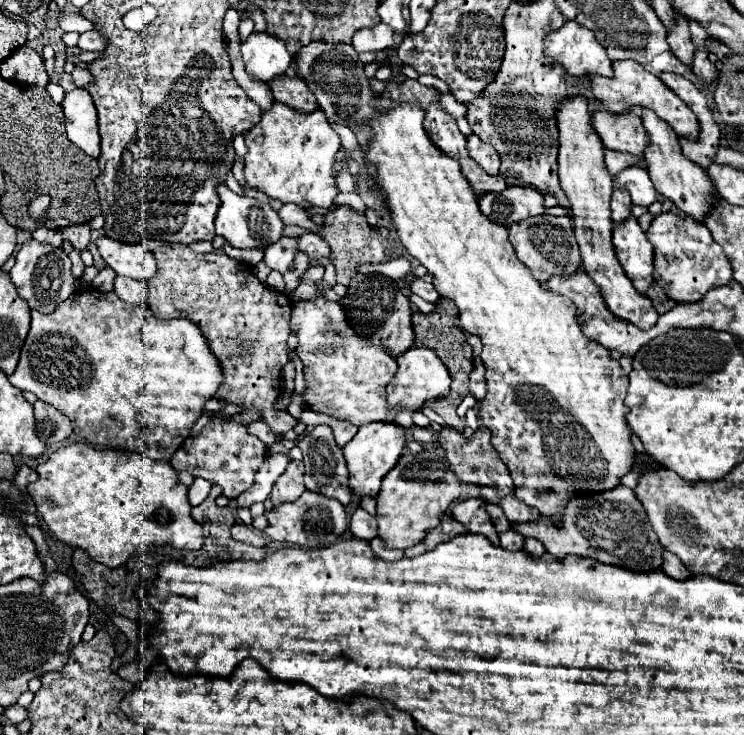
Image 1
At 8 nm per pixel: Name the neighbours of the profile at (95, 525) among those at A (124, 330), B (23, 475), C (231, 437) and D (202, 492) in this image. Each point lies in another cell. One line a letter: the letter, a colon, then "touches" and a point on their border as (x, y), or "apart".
A: touches (126, 450)
B: touches (33, 481)
C: touches (173, 467)
D: touches (188, 497)

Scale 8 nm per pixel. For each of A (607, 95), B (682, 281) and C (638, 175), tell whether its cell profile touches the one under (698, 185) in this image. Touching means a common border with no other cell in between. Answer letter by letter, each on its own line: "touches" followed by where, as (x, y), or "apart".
A: touches (659, 118)
B: touches (692, 219)
C: touches (651, 179)

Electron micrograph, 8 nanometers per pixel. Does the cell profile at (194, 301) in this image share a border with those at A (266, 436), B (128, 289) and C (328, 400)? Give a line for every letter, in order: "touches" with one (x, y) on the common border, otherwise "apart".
A: touches (270, 428)
B: touches (148, 296)
C: touches (289, 317)

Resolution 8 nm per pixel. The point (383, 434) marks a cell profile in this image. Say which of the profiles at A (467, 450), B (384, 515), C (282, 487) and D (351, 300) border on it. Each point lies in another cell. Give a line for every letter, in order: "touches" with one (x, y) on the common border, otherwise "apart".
A: apart
B: touches (388, 472)
C: apart
D: apart

